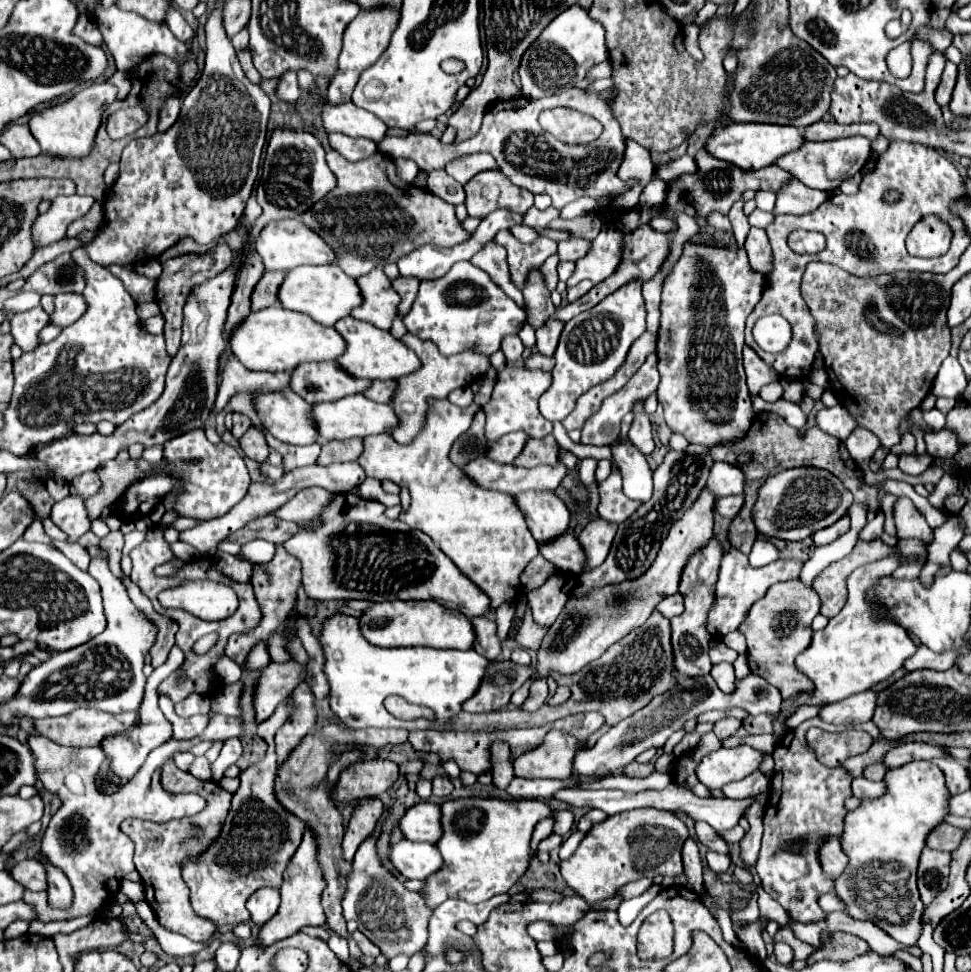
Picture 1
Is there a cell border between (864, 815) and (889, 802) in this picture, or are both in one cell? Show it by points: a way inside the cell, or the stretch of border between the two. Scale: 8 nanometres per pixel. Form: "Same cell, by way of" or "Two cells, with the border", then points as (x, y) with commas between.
Same cell, by way of (881, 813)

